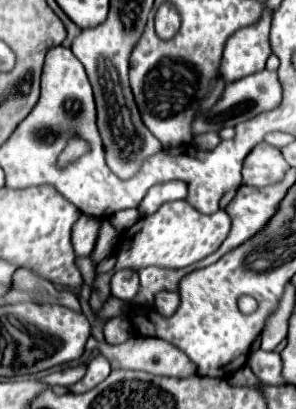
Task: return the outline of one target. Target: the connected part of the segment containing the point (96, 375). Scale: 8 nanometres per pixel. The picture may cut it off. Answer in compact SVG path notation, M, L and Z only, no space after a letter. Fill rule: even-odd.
M98 355L96 359L90 361L86 375L78 383L70 385L68 391L70 393L86 393L86 391L94 389L98 383L102 383L108 375L110 375L110 363L102 355Z

